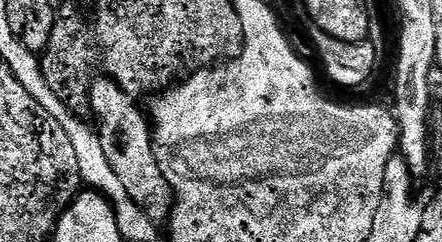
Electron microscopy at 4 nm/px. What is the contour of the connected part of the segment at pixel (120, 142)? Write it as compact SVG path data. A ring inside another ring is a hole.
M101 78L89 85L88 108L94 111L98 119L96 131L100 138L100 146L104 146L104 155L107 156L112 170L124 182L124 190L132 197L132 202L148 214L156 222L169 221L170 212L174 208L174 191L164 178L164 170L160 170L160 162L156 162L154 142L152 139L152 124L144 113L138 109L139 101L129 96L116 81Z

